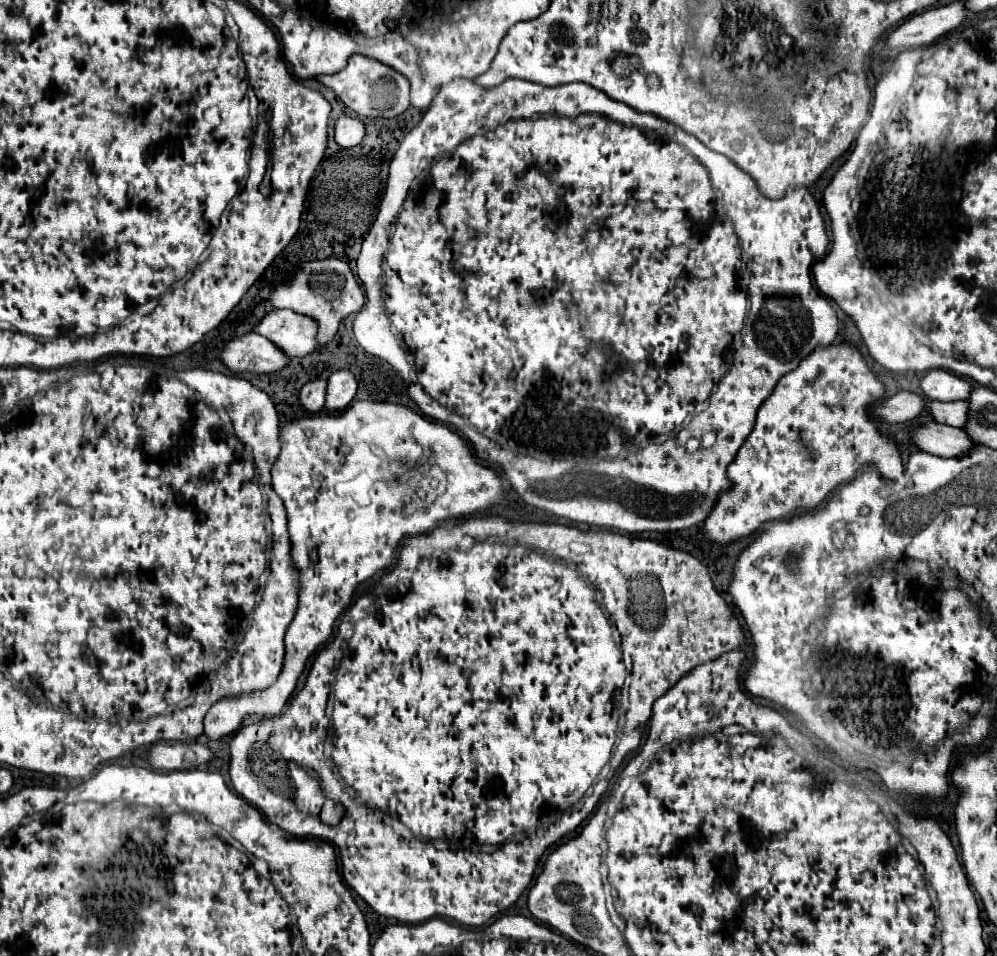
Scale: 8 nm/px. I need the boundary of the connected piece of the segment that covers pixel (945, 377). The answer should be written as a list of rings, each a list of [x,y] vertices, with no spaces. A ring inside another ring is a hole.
[[[931,370],[921,380],[921,390],[929,400],[939,402],[953,402],[953,400],[967,400],[973,386],[963,380],[961,376],[955,376],[945,370]]]

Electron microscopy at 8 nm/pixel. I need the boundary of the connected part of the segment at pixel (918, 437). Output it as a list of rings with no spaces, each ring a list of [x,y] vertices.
[[[929,422],[925,426],[913,428],[913,440],[915,444],[935,456],[963,456],[969,450],[977,448],[977,444],[969,438],[969,434],[963,428],[953,428],[937,422]]]

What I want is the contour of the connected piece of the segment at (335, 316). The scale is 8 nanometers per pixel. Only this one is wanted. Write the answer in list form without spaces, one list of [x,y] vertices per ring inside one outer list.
[[[329,258],[329,260],[315,260],[303,264],[303,268],[297,272],[293,278],[291,286],[289,282],[283,282],[277,286],[273,294],[273,306],[275,308],[291,308],[299,314],[307,314],[319,322],[319,336],[317,342],[319,346],[325,346],[327,342],[333,340],[341,320],[349,316],[351,312],[359,312],[363,308],[365,296],[355,280],[351,268],[339,260],[339,258]]]

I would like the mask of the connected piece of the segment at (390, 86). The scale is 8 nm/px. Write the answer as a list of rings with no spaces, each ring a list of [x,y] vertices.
[[[351,56],[347,66],[333,76],[319,76],[319,82],[329,86],[353,112],[371,118],[393,118],[409,108],[409,80],[397,70],[365,56]]]

